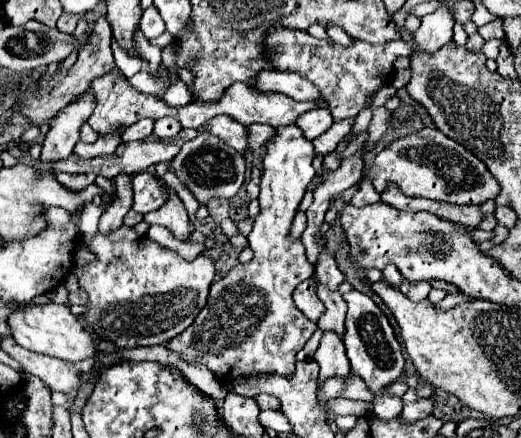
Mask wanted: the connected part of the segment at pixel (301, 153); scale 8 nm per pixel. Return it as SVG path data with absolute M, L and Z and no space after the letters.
M279 126L275 134L265 142L267 154L263 158L263 174L261 174L261 194L259 208L261 212L255 218L253 230L247 236L249 246L255 250L255 258L247 264L237 264L227 276L211 284L209 300L205 308L199 312L195 322L181 332L179 336L165 342L165 348L177 352L185 362L207 366L217 380L231 380L237 376L257 376L261 372L273 374L289 374L295 368L295 354L305 346L311 334L317 330L317 322L311 322L305 314L295 314L293 290L305 278L309 278L315 270L305 258L305 248L301 242L293 242L287 238L291 230L291 222L295 218L297 206L315 176L311 166L313 160L313 144L303 136L297 126Z

